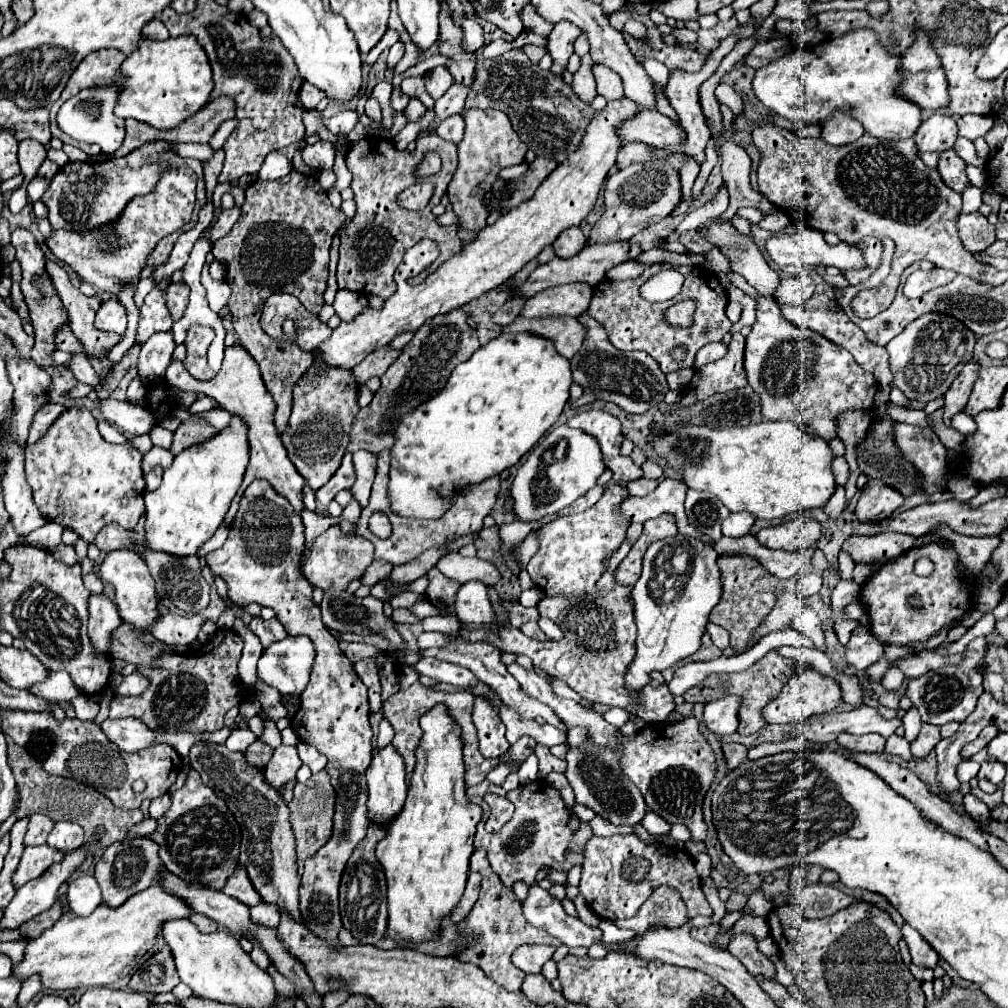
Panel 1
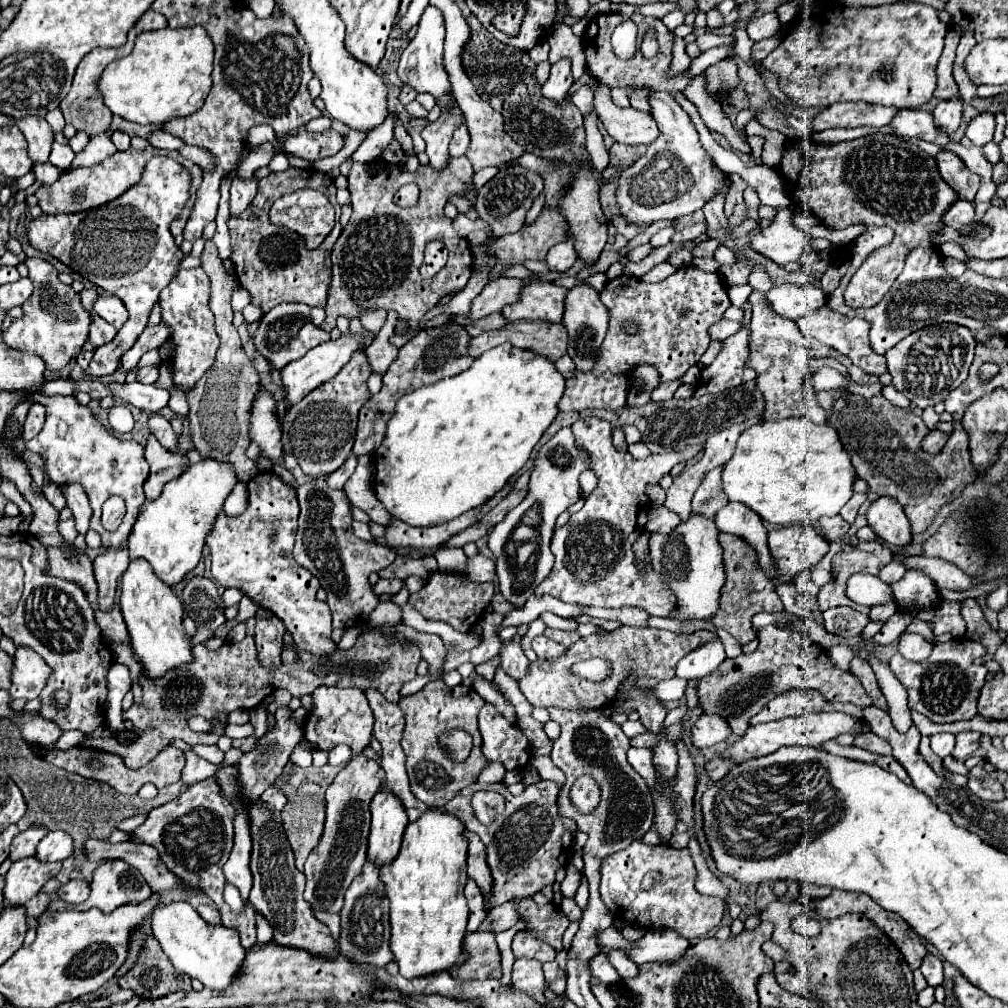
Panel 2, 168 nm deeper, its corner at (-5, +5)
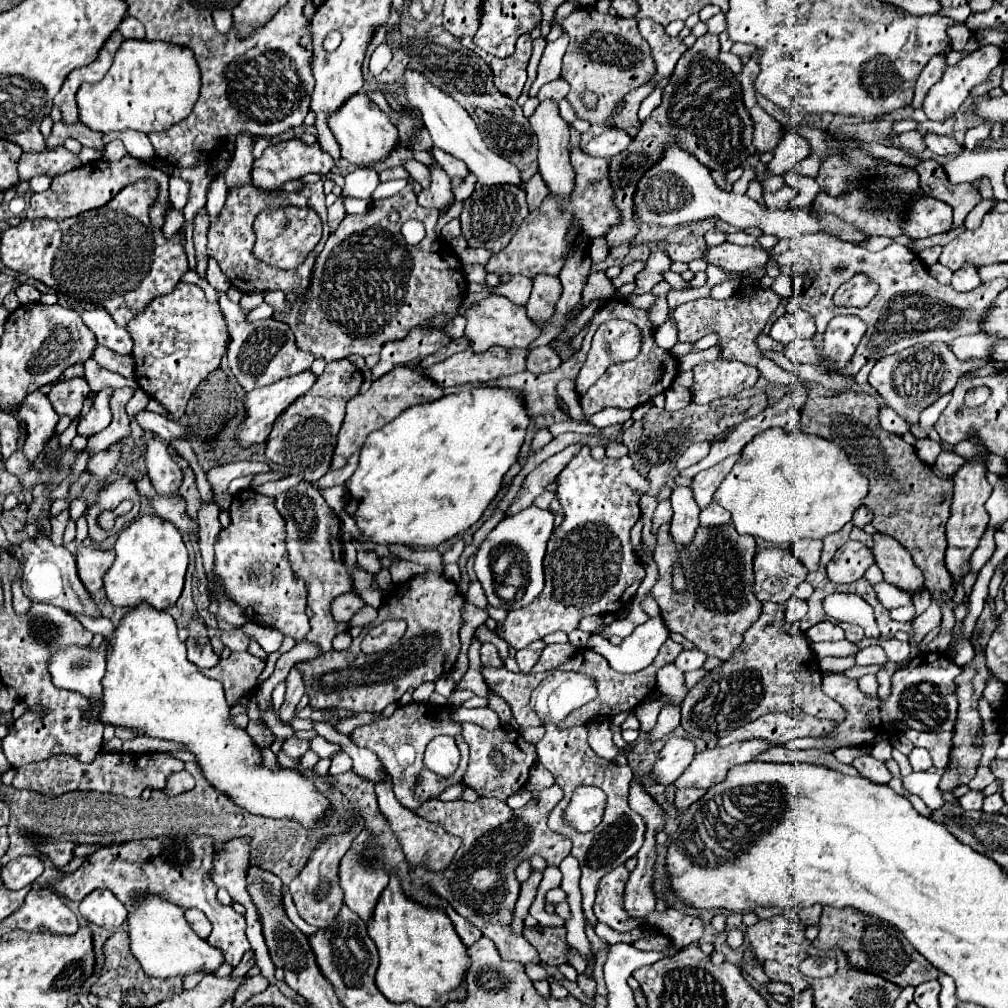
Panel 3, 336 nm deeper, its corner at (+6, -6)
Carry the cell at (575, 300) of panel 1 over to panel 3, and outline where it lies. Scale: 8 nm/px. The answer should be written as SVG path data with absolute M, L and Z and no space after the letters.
M491 294L489 298L473 304L467 312L467 326L465 326L465 336L471 340L471 348L475 352L483 352L495 344L505 346L505 348L527 348L535 338L541 336L541 332L547 328L545 322L535 322L529 320L527 312L523 306L513 304L509 298Z

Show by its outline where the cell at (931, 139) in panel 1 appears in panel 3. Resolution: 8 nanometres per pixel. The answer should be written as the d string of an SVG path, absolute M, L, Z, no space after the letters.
M983 46L971 54L967 54L963 60L959 60L955 66L949 66L943 74L943 78L929 90L925 102L923 102L923 112L927 114L929 120L939 120L939 122L945 122L947 118L951 118L959 106L965 102L965 98L969 96L971 88L973 86L979 86L983 82L989 80L991 76L991 70L1003 60L1003 50L997 48L997 46Z

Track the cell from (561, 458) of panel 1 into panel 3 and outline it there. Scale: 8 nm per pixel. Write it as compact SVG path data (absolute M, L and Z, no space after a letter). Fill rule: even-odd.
M529 506L525 510L521 510L519 514L515 516L509 516L509 518L503 518L489 534L487 538L483 540L483 544L479 546L477 554L475 554L475 572L477 572L477 578L487 594L487 600L491 606L495 608L521 608L521 606L527 606L531 604L543 590L543 556L545 556L545 546L547 546L547 540L553 532L553 522L555 522L555 514L549 510L549 508L537 508L537 506ZM501 544L513 544L525 558L525 562L529 564L527 568L527 588L525 588L525 594L519 602L503 602L499 596L493 596L495 594L495 582L491 578L491 560L493 560L493 552L499 550Z

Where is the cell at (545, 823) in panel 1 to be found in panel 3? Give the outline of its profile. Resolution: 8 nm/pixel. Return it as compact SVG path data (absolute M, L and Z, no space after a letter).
M553 784L551 788L535 792L529 804L519 810L511 810L505 802L497 798L479 798L477 802L429 800L421 804L419 810L415 810L425 820L443 826L449 834L463 840L463 846L457 850L451 866L445 872L429 874L421 868L413 868L417 880L431 884L433 890L441 898L445 898L461 916L475 924L483 932L483 936L491 938L503 960L513 960L521 964L541 962L537 950L529 946L523 936L511 936L509 930L511 914L521 888L515 876L515 868L535 854L545 858L547 866L559 866L561 860L569 856L571 840L547 828L547 816L561 800L561 796L561 788Z

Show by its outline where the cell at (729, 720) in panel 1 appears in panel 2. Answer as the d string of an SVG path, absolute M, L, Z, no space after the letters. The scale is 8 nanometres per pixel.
M702 715L690 729L690 741L698 749L706 749L720 741L726 741L726 737L730 735L732 731L728 729L728 723L718 715Z

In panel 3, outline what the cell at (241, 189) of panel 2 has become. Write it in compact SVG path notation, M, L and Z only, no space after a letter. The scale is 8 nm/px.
M239 134L231 164L223 174L227 188L233 188L233 184L251 184L251 170L253 170L251 150L253 150L253 136Z

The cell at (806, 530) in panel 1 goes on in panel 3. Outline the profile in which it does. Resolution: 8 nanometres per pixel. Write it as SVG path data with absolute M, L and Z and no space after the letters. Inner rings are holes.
M763 548L755 554L755 596L761 600L761 602L779 602L779 604L785 604L793 594L795 594L795 588L797 584L801 584L805 578L807 578L807 568L795 558L795 554L791 550L785 550L785 548ZM767 576L785 576L787 578L787 586L775 594L775 596L769 596L761 590L761 582L767 578Z

